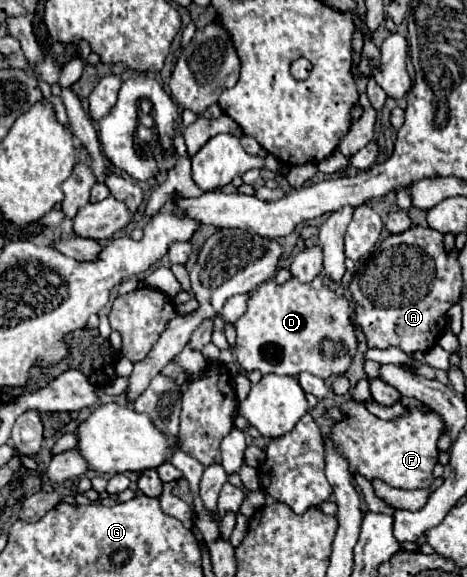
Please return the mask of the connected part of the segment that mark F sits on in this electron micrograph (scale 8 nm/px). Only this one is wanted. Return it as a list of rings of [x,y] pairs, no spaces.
[[[360,402],[342,404],[344,420],[332,426],[332,436],[350,462],[350,470],[368,480],[380,478],[394,488],[428,488],[434,480],[432,470],[438,464],[438,438],[444,432],[444,420],[434,410],[408,406],[406,414],[394,420],[380,420]]]

